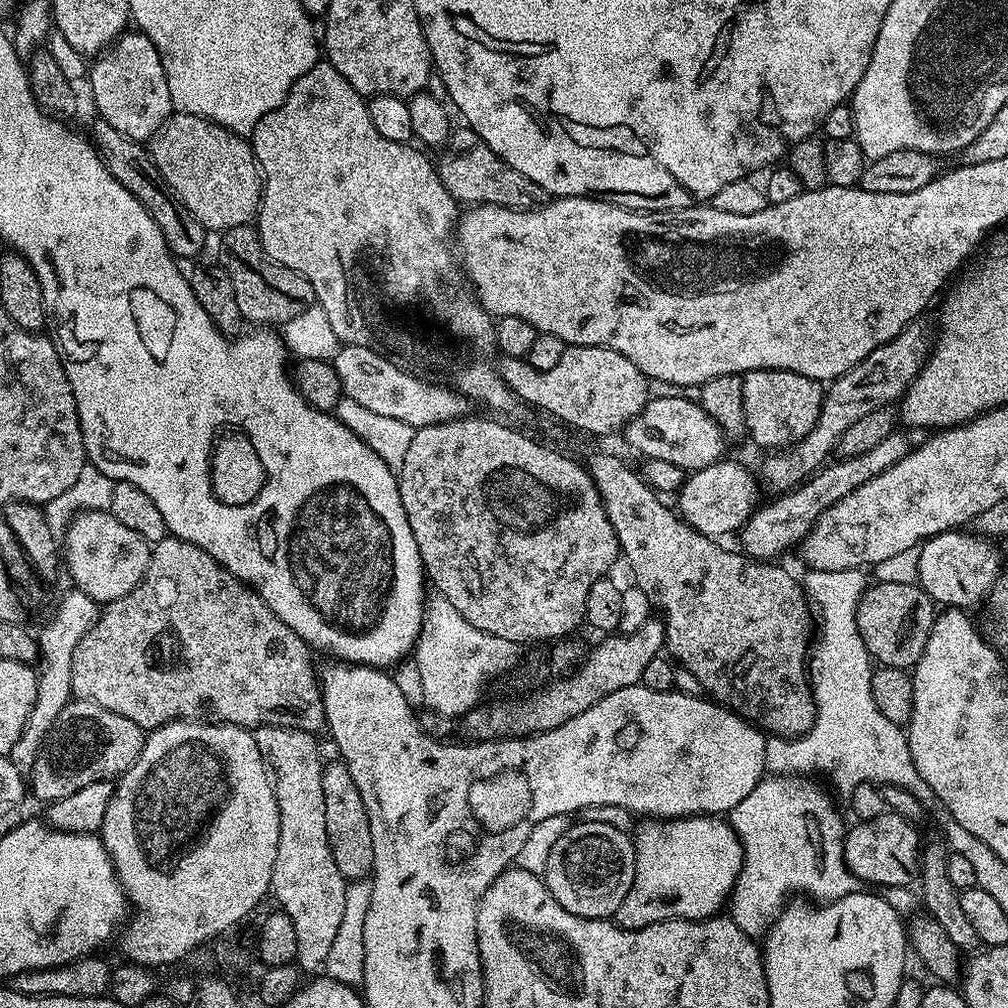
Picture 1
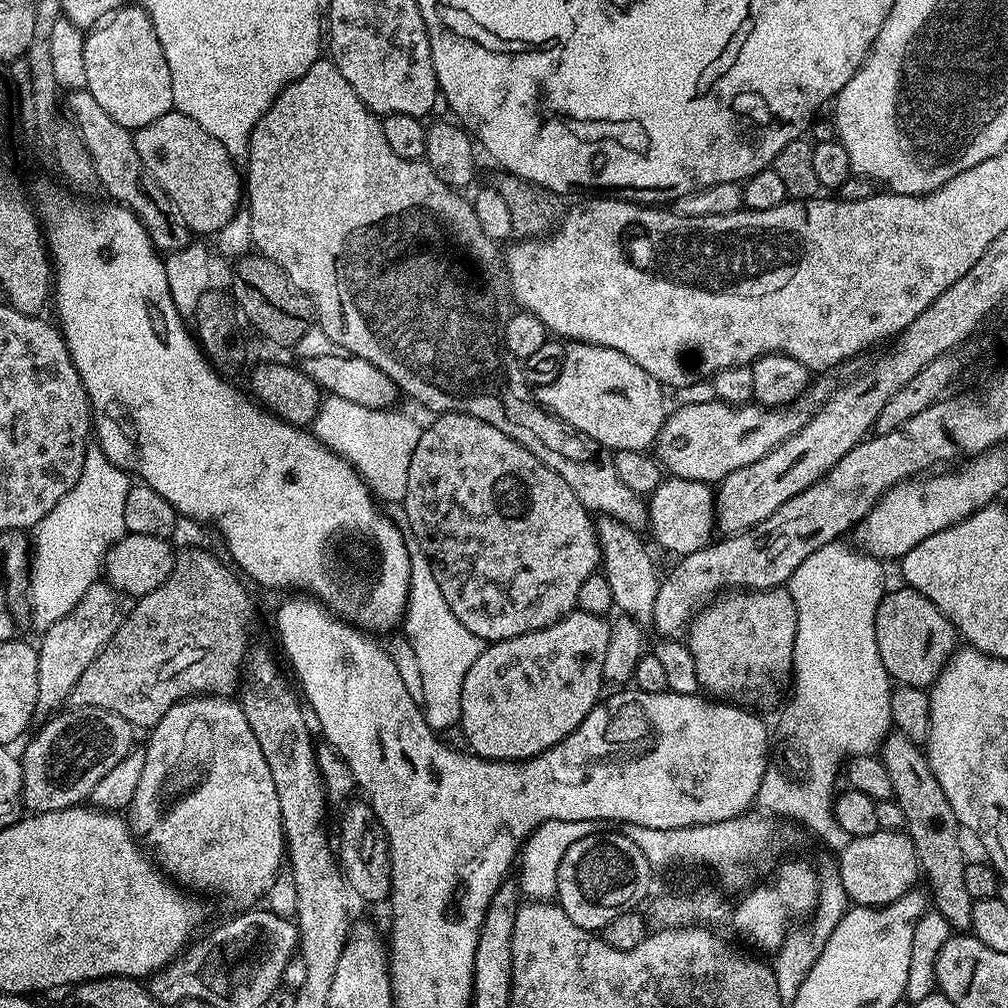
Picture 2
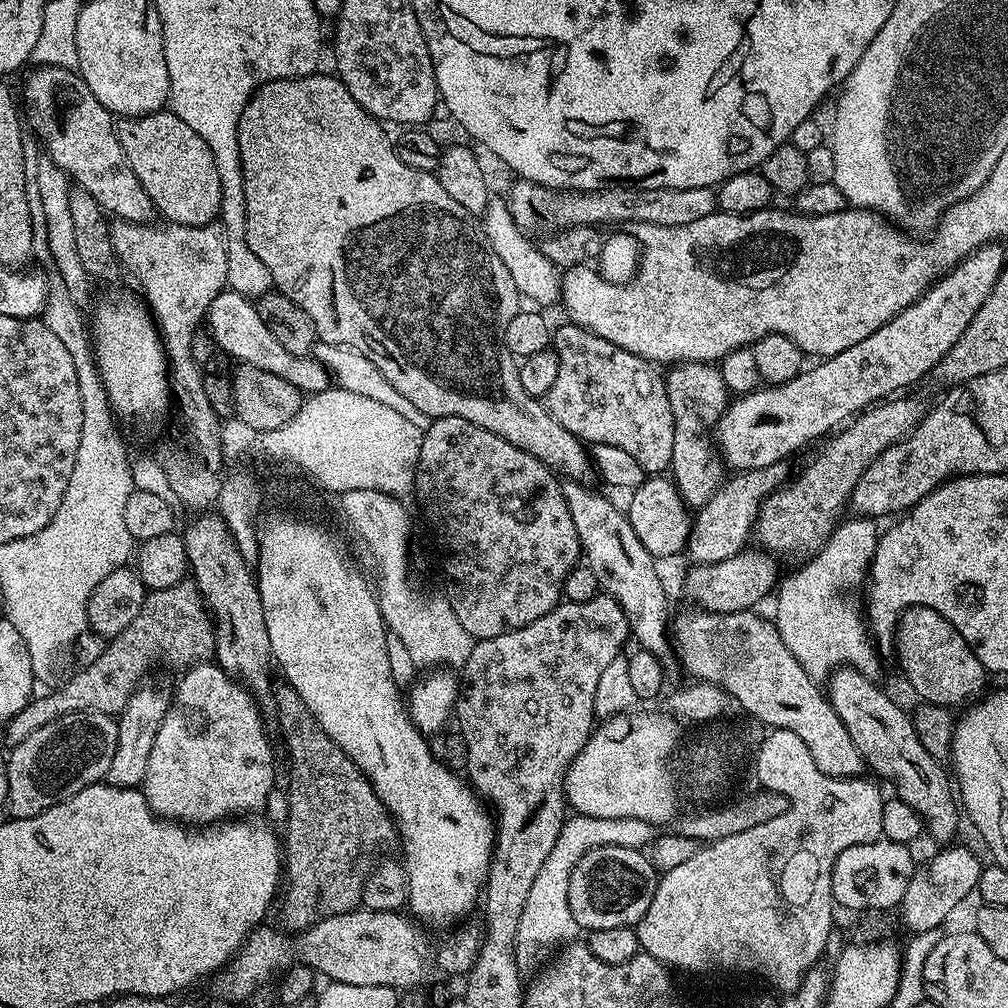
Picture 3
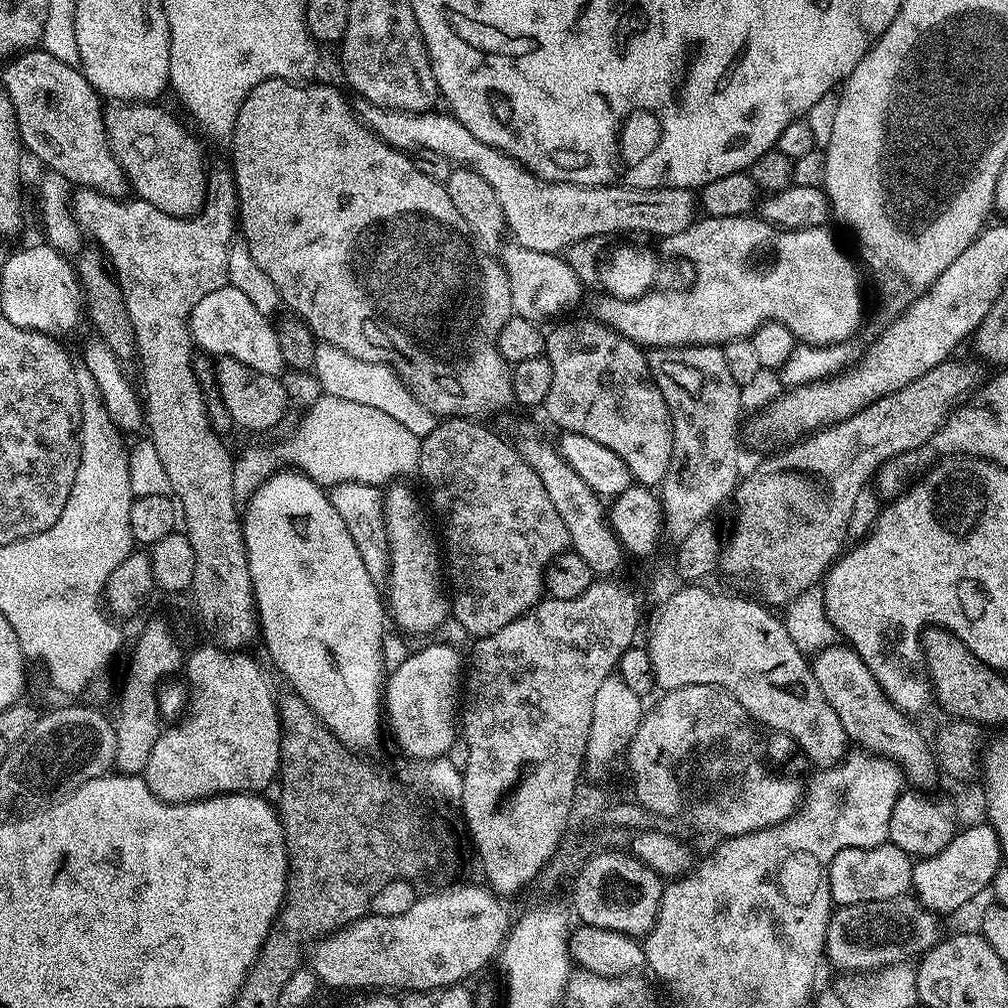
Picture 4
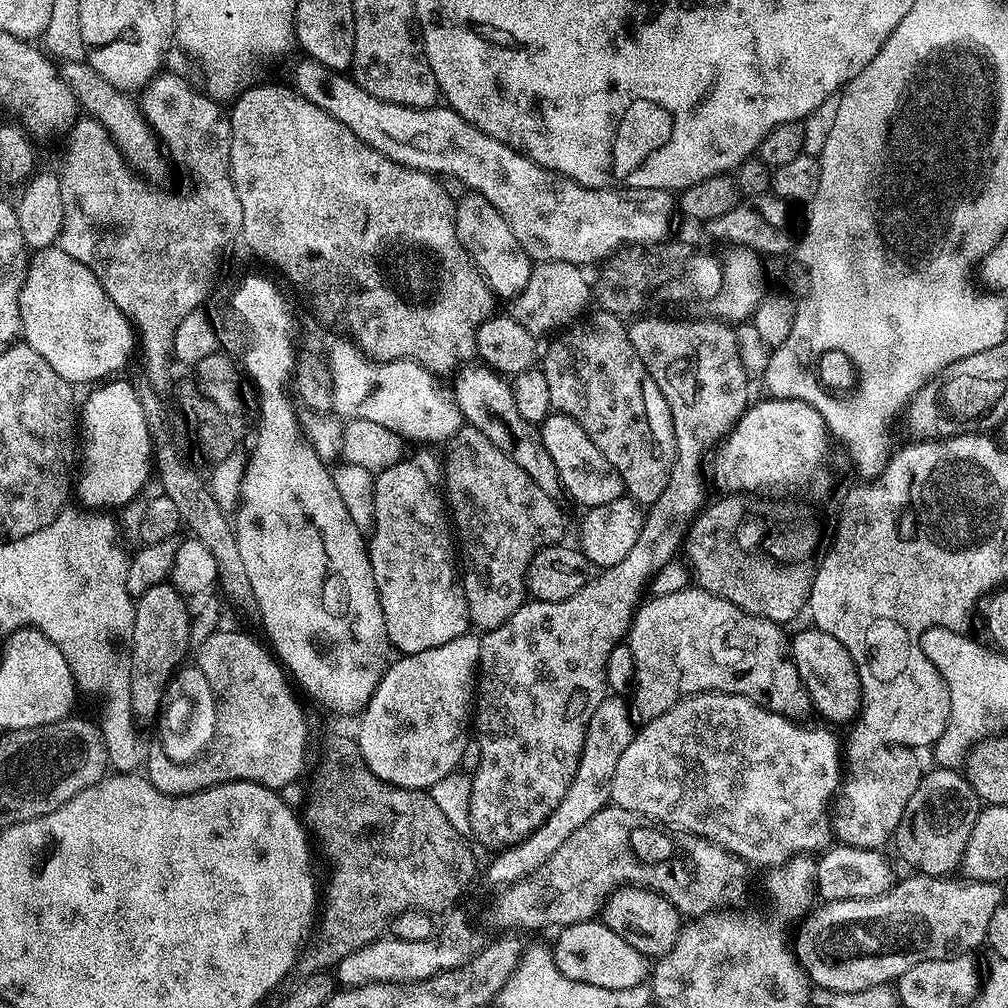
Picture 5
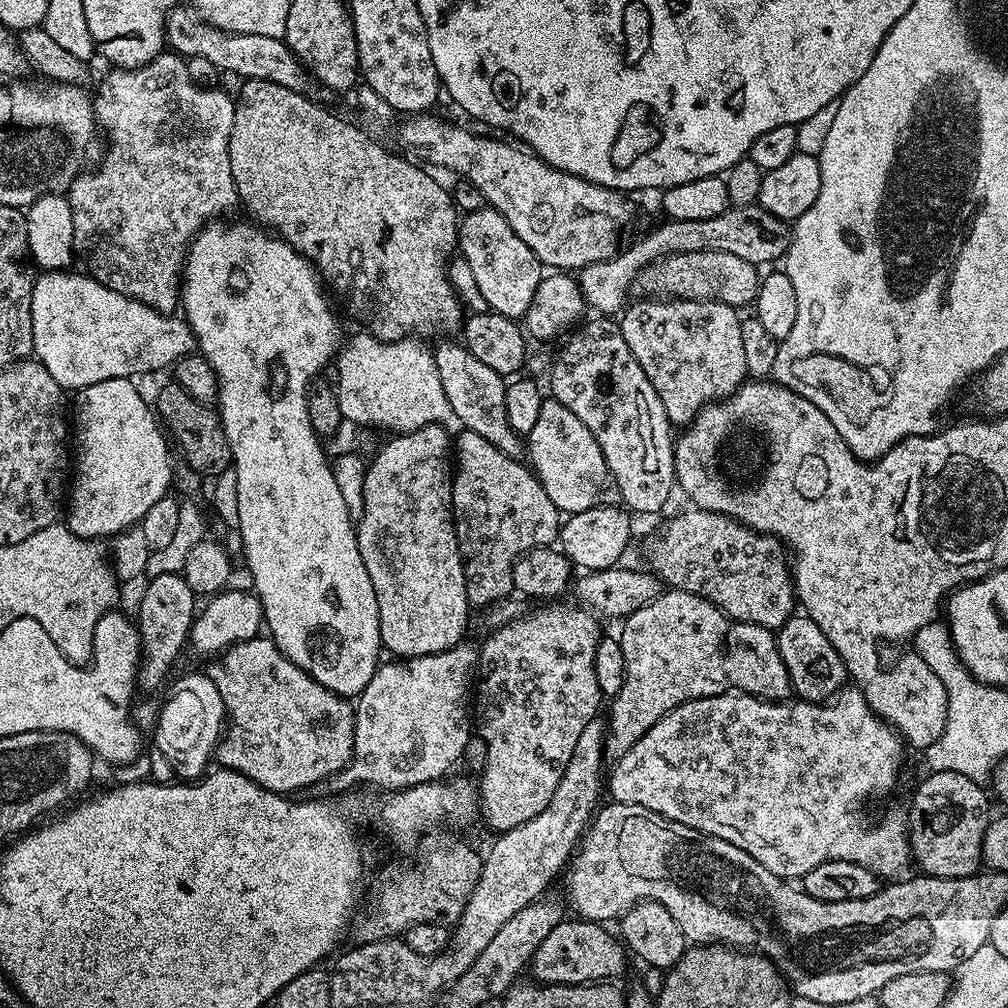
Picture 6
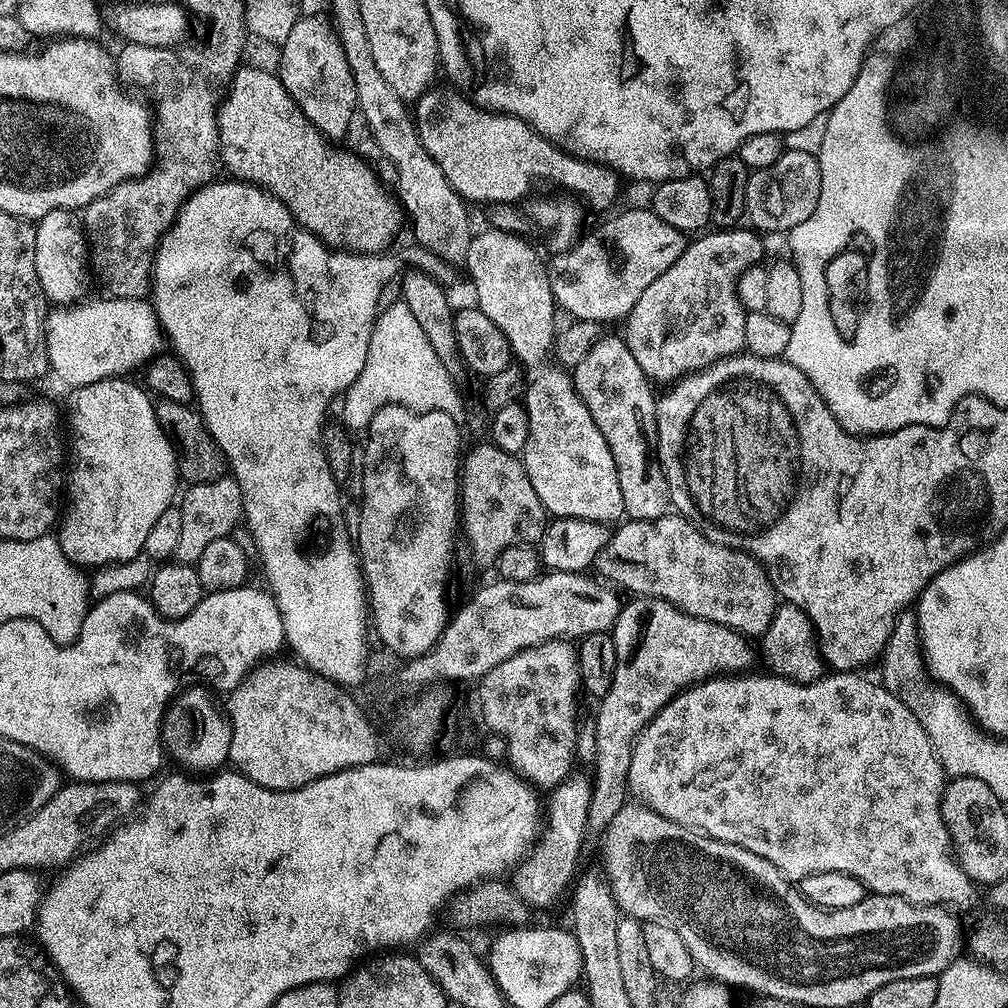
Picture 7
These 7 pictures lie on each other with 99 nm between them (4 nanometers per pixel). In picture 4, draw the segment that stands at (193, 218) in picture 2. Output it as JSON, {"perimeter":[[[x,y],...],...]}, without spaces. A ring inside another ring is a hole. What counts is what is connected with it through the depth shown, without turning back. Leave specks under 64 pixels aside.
{"perimeter":[[[108,102],[104,125],[108,148],[127,176],[131,191],[171,216],[195,216],[208,197],[208,172],[196,140],[156,102]]]}

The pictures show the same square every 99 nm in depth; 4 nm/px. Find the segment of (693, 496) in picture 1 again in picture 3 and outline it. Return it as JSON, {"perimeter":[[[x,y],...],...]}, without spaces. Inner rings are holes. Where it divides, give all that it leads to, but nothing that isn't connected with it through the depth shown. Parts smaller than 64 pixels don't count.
{"perimeter":[[[652,474],[645,478],[631,493],[626,504],[626,515],[630,526],[634,528],[634,534],[638,534],[642,546],[651,556],[663,558],[663,556],[676,556],[685,551],[688,546],[688,535],[692,529],[693,517],[690,509],[680,497],[675,483],[667,475]]]}

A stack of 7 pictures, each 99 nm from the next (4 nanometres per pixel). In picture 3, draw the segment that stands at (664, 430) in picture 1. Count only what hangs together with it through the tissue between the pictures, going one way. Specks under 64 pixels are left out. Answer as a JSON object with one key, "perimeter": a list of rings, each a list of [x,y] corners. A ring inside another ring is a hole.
{"perimeter":[[[1000,242],[983,244],[952,271],[944,273],[913,304],[906,306],[897,316],[890,318],[890,322],[874,330],[870,338],[862,338],[862,342],[854,342],[854,346],[813,363],[816,364],[813,368],[812,365],[805,367],[803,372],[782,385],[761,386],[754,392],[737,395],[721,414],[714,429],[714,443],[725,465],[732,470],[747,470],[787,461],[787,456],[794,455],[811,440],[819,441],[827,437],[833,430],[839,429],[873,404],[901,390],[911,389],[908,388],[911,384],[918,383],[923,376],[927,377],[936,363],[948,353],[950,346],[954,346],[954,342],[962,338],[974,314],[978,314],[978,306],[982,306],[986,298],[990,298],[990,290],[994,290],[1000,273],[1006,268],[1004,246]]]}

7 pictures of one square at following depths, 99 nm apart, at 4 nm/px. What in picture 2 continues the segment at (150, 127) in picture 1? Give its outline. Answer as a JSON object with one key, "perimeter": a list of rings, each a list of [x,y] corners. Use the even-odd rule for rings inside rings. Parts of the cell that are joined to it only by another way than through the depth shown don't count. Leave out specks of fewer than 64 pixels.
{"perimeter":[[[125,6],[116,9],[85,35],[82,53],[86,66],[85,89],[94,94],[98,106],[123,128],[141,128],[173,111],[170,66],[166,66],[162,42],[158,42],[158,34],[154,34],[154,26],[144,8]]]}

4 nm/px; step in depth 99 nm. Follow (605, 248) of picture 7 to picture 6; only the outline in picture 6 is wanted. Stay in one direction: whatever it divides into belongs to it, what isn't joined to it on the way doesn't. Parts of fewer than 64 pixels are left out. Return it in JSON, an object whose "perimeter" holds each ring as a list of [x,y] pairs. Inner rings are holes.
{"perimeter":[[[759,203],[741,208],[729,206],[718,218],[702,218],[702,222],[668,220],[640,236],[629,248],[621,247],[615,256],[579,269],[578,283],[584,303],[596,314],[616,314],[625,307],[628,294],[633,291],[633,280],[639,272],[664,256],[688,251],[725,251],[757,266],[779,261],[788,251],[790,228],[783,220],[761,208]]]}

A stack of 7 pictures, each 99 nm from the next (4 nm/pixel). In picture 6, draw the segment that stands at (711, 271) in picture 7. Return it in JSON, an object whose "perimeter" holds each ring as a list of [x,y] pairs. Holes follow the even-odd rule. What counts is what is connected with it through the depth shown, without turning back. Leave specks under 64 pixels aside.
{"perimeter":[[[640,298],[635,302],[637,304],[629,303],[619,317],[622,338],[626,338],[626,346],[630,346],[634,358],[638,358],[638,366],[642,366],[646,378],[650,378],[666,410],[669,424],[673,426],[691,424],[705,406],[731,396],[749,379],[746,370],[746,353],[742,347],[742,326],[740,325],[742,316],[735,307],[718,300]]]}

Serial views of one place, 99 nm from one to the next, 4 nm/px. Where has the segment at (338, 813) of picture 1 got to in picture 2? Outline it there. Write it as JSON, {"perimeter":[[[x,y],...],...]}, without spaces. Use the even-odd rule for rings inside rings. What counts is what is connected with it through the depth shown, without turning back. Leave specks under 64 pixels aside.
{"perimeter":[[[357,798],[353,804],[345,806],[340,816],[340,833],[334,836],[334,852],[338,857],[344,883],[353,897],[361,896],[372,904],[389,899],[392,875],[388,860],[388,837],[384,835],[384,828],[377,822],[371,806],[363,799]]]}

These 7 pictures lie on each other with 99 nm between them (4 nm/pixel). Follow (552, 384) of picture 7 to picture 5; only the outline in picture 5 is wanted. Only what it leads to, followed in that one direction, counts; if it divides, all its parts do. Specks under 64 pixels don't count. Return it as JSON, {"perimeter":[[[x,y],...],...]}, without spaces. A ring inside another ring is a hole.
{"perimeter":[[[549,414],[544,423],[539,425],[540,437],[546,446],[546,454],[554,458],[554,466],[558,470],[560,487],[565,493],[569,492],[578,503],[584,504],[585,509],[602,506],[606,502],[614,502],[614,498],[625,495],[624,483],[619,474],[606,462],[606,458],[586,438],[586,430],[574,422],[574,418]]]}

